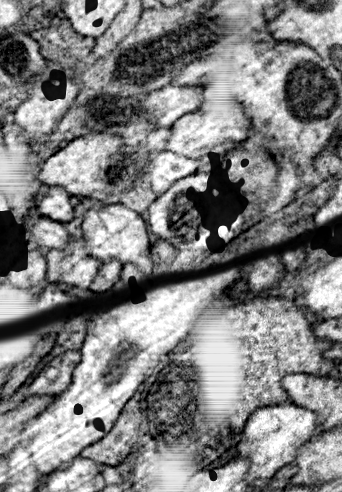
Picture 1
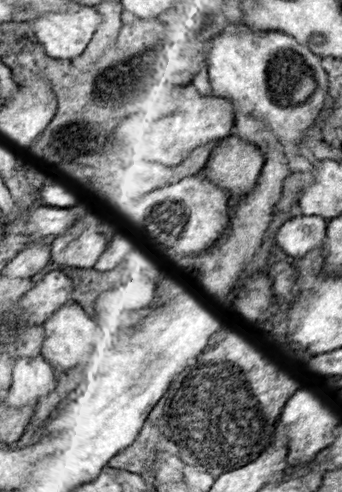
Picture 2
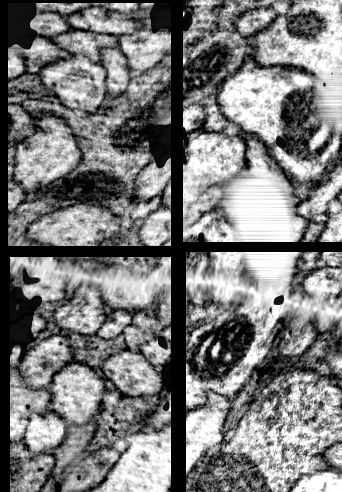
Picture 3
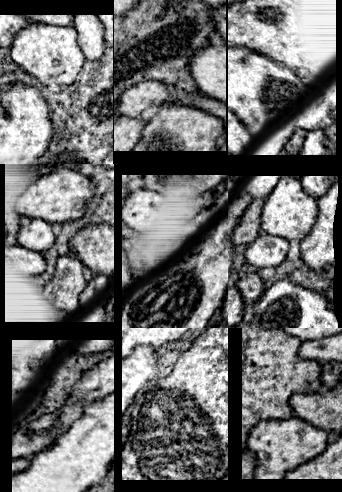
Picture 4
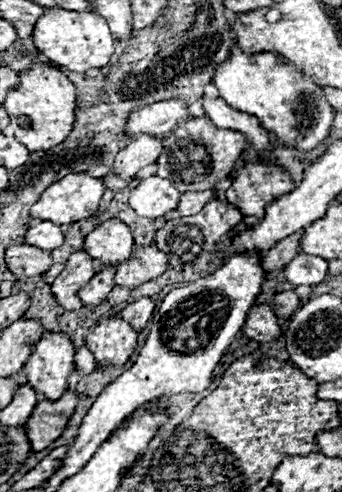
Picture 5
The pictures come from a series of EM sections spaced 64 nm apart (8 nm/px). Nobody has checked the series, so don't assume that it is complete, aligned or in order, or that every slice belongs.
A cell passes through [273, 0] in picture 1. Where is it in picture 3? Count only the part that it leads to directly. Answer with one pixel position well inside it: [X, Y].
[257, 20]

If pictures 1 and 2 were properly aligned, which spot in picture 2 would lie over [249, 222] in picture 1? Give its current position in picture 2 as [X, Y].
[234, 220]

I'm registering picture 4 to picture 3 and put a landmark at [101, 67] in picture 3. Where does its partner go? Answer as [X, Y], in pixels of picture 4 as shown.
[81, 39]

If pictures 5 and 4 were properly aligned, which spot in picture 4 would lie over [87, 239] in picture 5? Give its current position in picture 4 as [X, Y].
[74, 240]

